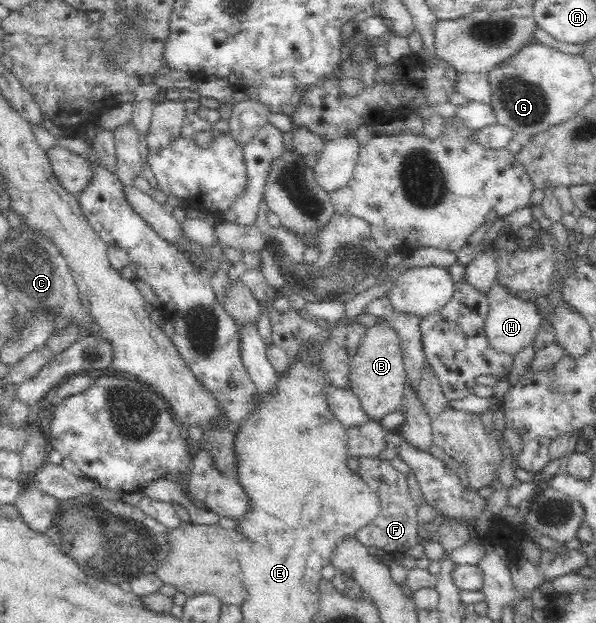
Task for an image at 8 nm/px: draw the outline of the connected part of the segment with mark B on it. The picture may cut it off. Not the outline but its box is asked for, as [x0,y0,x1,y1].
[347,319,406,421]

